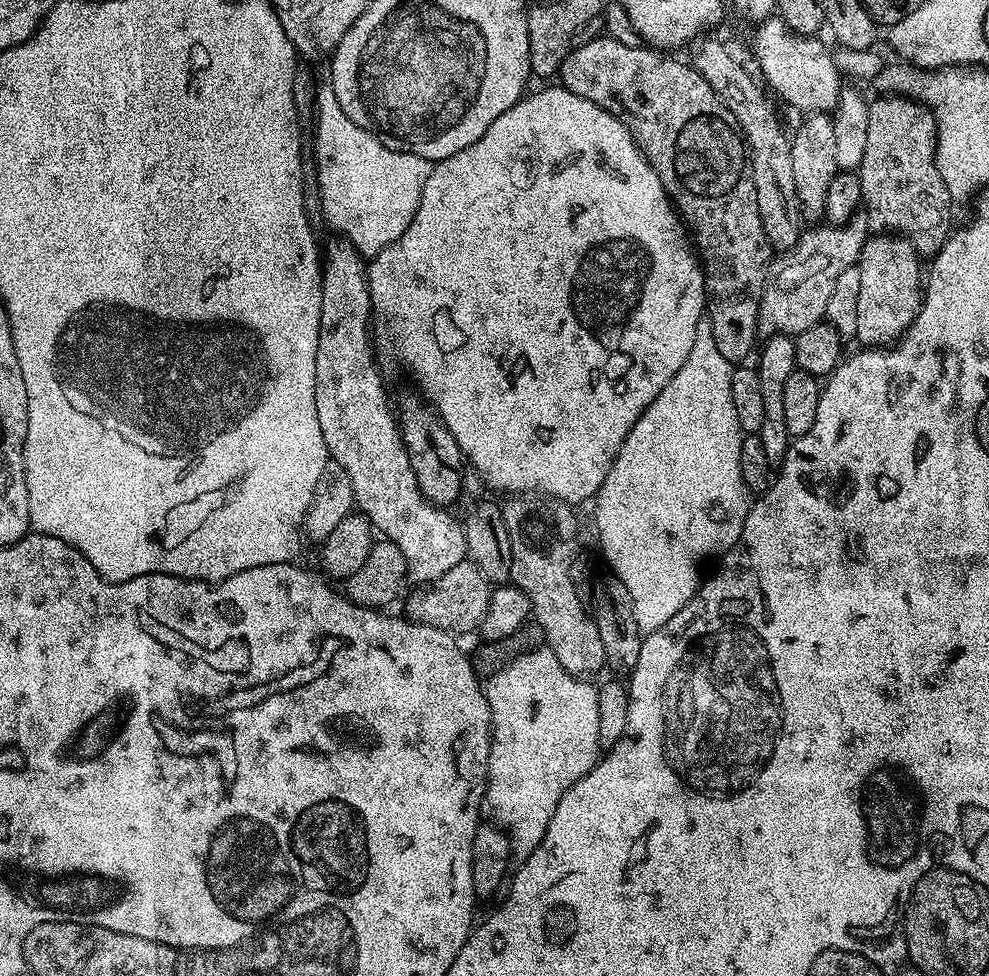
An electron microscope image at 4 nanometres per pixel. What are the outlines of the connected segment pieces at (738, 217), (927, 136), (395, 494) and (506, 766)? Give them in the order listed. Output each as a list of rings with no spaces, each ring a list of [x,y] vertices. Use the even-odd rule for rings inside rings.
[[[607,34],[597,35],[596,39],[578,46],[562,62],[558,73],[558,80],[563,87],[569,88],[578,98],[586,98],[594,102],[594,106],[602,106],[602,110],[609,112],[614,118],[618,118],[626,126],[626,130],[640,147],[640,151],[648,157],[652,163],[652,168],[658,174],[662,186],[668,192],[668,199],[672,201],[677,213],[682,217],[683,223],[690,229],[691,239],[694,241],[695,251],[704,269],[704,298],[706,301],[706,319],[710,322],[714,342],[718,342],[718,351],[722,353],[722,358],[726,358],[733,366],[739,365],[748,355],[753,355],[758,344],[758,314],[760,313],[760,299],[764,293],[764,282],[768,278],[768,265],[774,259],[774,249],[768,243],[766,230],[762,226],[762,214],[758,214],[758,198],[754,190],[754,178],[750,161],[746,151],[744,137],[740,135],[733,119],[728,115],[726,106],[710,90],[710,82],[698,74],[698,70],[692,67],[691,63],[675,60],[675,55],[665,54],[651,46],[622,46],[622,42],[612,39]]]
[[[884,94],[876,99],[880,100],[873,99],[868,106],[866,151],[858,169],[869,229],[876,234],[907,236],[921,257],[931,258],[940,251],[954,228],[954,201],[936,165],[936,119],[926,105],[906,96]]]
[[[335,239],[329,242],[328,253],[327,250],[323,253],[320,278],[322,310],[318,326],[318,358],[314,358],[314,410],[318,410],[318,427],[322,430],[322,442],[326,442],[329,457],[350,474],[355,507],[368,517],[373,529],[383,539],[394,542],[398,550],[402,550],[409,581],[416,586],[427,586],[442,578],[448,570],[454,570],[454,566],[468,556],[464,525],[448,513],[451,511],[447,507],[431,504],[418,486],[414,466],[410,466],[408,446],[400,435],[397,413],[388,405],[388,392],[384,389],[380,368],[372,357],[374,317],[365,257],[356,251],[351,241]]]
[[[527,654],[517,656],[514,662],[510,662],[510,666],[506,666],[506,670],[498,670],[498,674],[487,677],[486,680],[486,695],[490,706],[490,714],[492,715],[492,745],[490,746],[490,758],[488,759],[486,804],[487,807],[492,807],[492,812],[496,815],[494,817],[495,823],[507,831],[513,849],[517,853],[522,852],[521,854],[532,853],[534,849],[540,846],[542,838],[546,834],[546,826],[550,826],[550,818],[554,818],[554,814],[558,810],[558,802],[562,798],[562,794],[566,794],[566,790],[570,790],[570,786],[574,786],[574,782],[581,780],[595,766],[596,761],[602,755],[602,745],[598,738],[597,685],[595,683],[592,685],[592,682],[587,679],[572,676],[566,670],[562,670],[562,662],[558,662],[558,658],[554,658],[551,654],[532,655],[536,656],[527,656]]]

